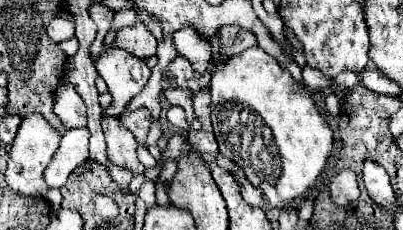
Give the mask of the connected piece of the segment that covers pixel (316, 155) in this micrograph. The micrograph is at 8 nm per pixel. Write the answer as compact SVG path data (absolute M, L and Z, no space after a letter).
M259 46L247 48L239 56L231 56L221 70L213 72L211 122L215 128L219 152L225 158L235 160L245 172L247 180L263 192L273 208L279 210L299 206L311 194L317 178L327 168L327 162L331 160L335 150L333 128L327 124L327 116L315 100L315 94L309 92L303 84L295 82L293 76Z

